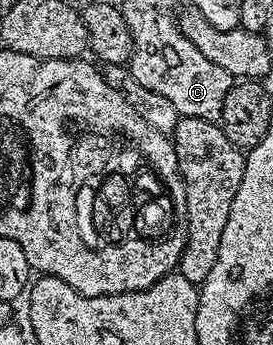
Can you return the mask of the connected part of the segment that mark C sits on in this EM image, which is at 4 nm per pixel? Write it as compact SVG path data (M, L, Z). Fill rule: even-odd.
M155 21L138 42L131 55L129 68L133 79L141 83L141 87L149 87L149 91L157 91L157 95L169 99L173 107L177 107L180 117L205 119L218 122L223 115L225 95L229 95L233 79L229 71L217 67L210 59L205 59L201 51L180 31L178 24L171 21Z

